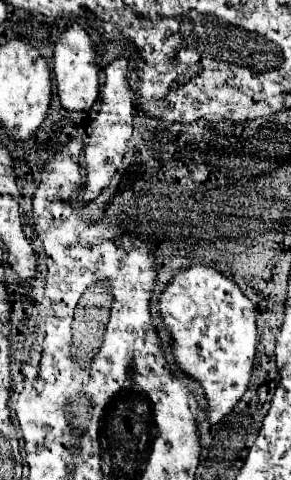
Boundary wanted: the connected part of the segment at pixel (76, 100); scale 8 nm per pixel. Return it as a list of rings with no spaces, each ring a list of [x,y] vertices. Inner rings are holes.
[[[76,21],[70,23],[58,37],[54,47],[54,77],[58,97],[64,109],[68,111],[88,111],[98,99],[98,63],[96,63],[96,49],[88,35],[88,31],[78,25]]]

